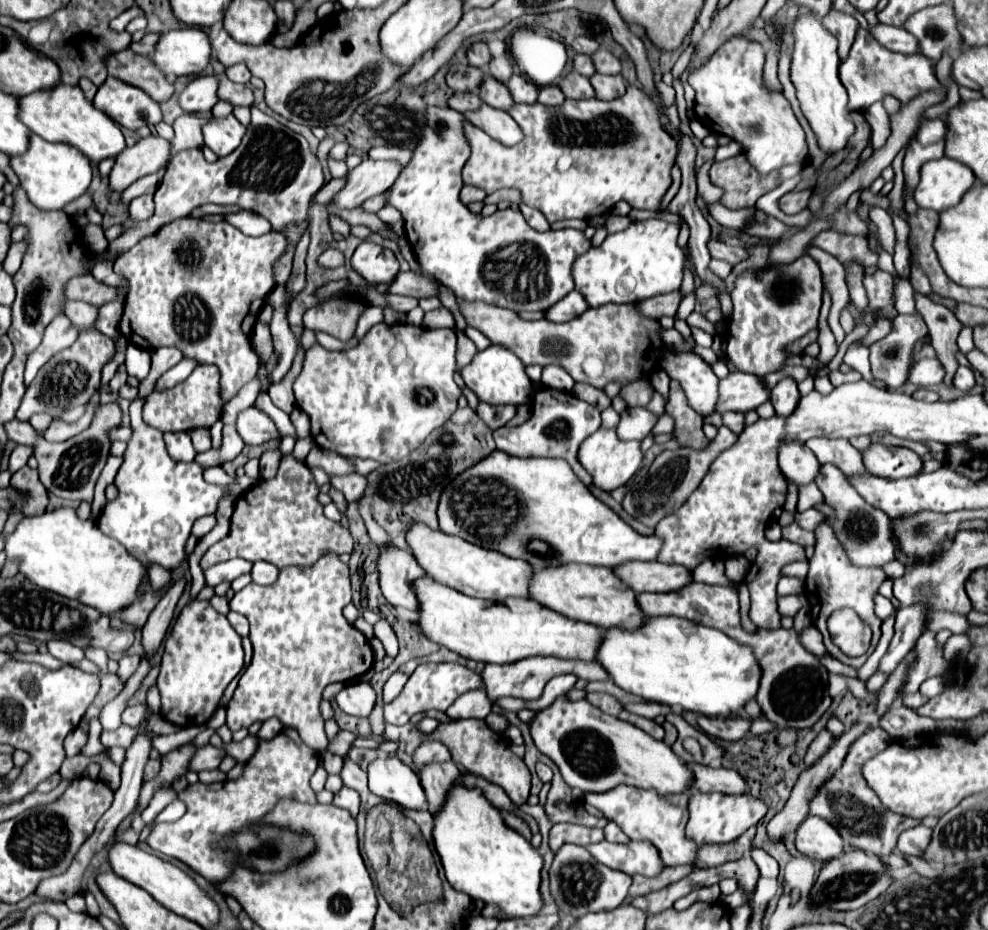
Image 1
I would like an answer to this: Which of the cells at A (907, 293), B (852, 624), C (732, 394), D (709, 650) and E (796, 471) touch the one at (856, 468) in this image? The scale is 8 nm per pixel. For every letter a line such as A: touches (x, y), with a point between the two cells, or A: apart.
A: apart
B: apart
C: apart
D: apart
E: touches (813, 453)

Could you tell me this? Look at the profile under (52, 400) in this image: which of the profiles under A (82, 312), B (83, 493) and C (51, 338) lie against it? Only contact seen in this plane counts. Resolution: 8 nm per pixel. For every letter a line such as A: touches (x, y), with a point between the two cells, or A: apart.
A: touches (87, 329)
B: touches (21, 420)
C: touches (51, 357)

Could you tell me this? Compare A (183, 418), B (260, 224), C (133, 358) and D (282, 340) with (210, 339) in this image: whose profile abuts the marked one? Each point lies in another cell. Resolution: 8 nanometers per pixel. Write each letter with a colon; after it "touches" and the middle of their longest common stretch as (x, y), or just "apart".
A: touches (218, 380)
B: touches (244, 233)
C: touches (138, 345)
D: touches (268, 294)

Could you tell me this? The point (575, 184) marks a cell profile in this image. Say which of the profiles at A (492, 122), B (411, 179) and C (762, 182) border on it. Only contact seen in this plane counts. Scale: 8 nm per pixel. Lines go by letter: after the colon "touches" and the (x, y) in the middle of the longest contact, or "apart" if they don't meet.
A: touches (494, 138)
B: touches (468, 149)
C: apart

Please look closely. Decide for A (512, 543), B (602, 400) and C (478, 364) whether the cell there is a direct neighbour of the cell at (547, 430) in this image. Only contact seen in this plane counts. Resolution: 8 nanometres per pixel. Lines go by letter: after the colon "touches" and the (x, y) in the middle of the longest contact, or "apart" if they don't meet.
A: touches (549, 458)
B: touches (585, 401)
C: touches (533, 395)

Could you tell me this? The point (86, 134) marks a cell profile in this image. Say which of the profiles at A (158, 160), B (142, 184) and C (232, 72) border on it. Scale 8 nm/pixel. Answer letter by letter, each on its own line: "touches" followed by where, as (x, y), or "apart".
A: touches (121, 152)
B: apart
C: apart

